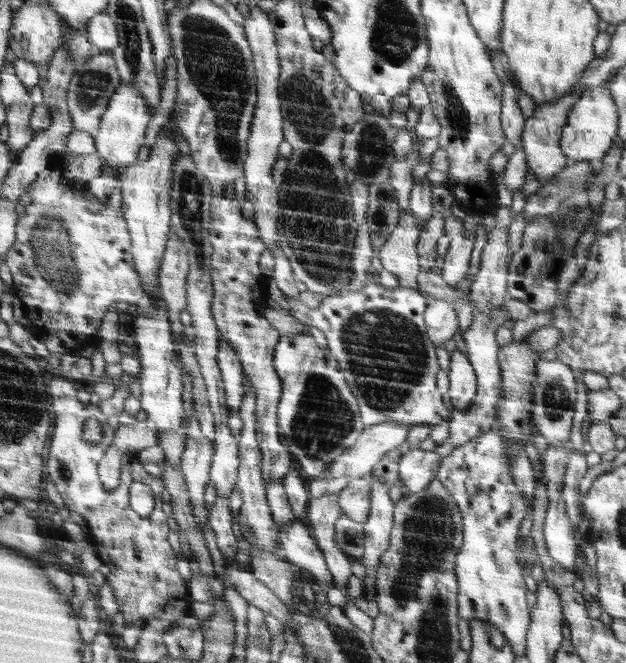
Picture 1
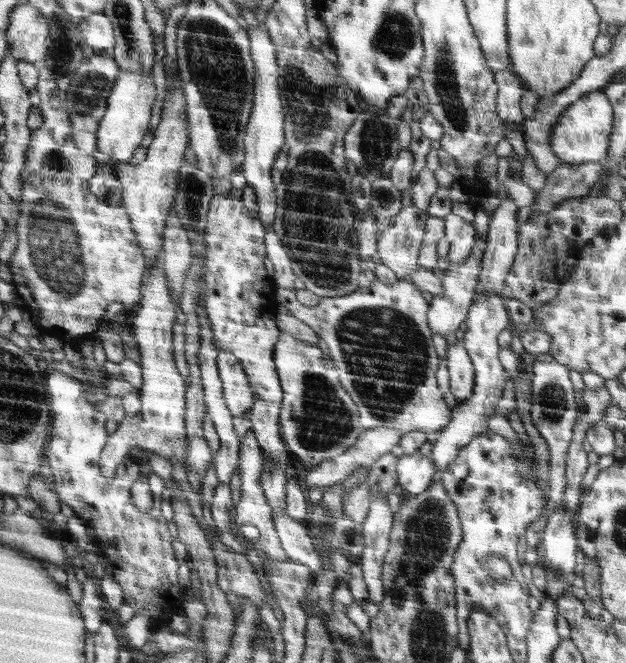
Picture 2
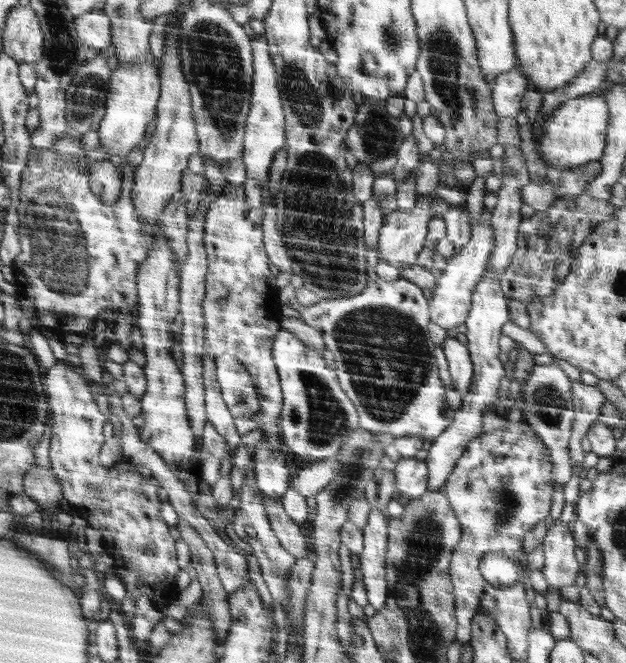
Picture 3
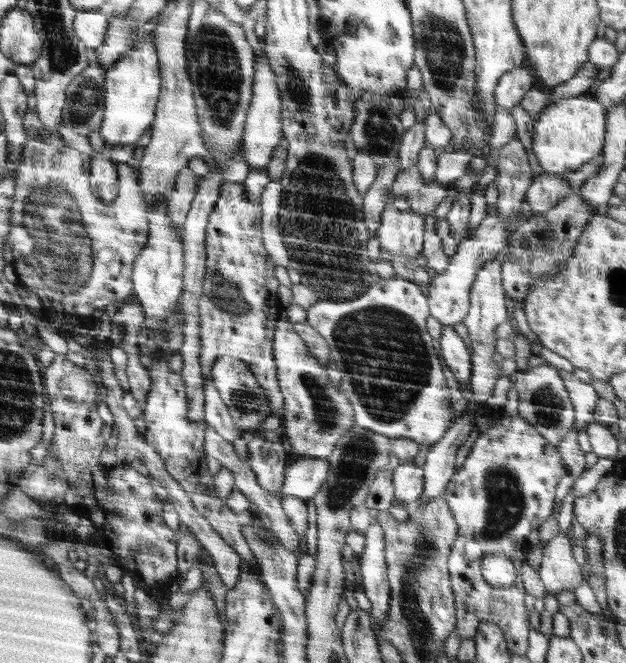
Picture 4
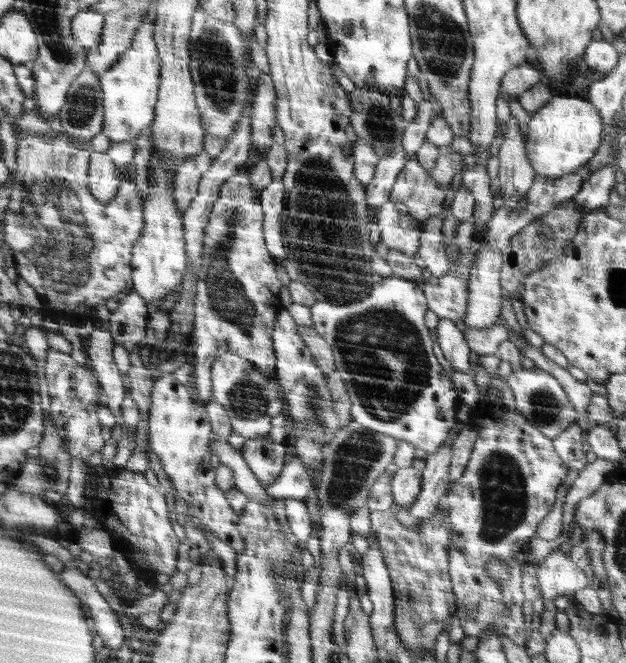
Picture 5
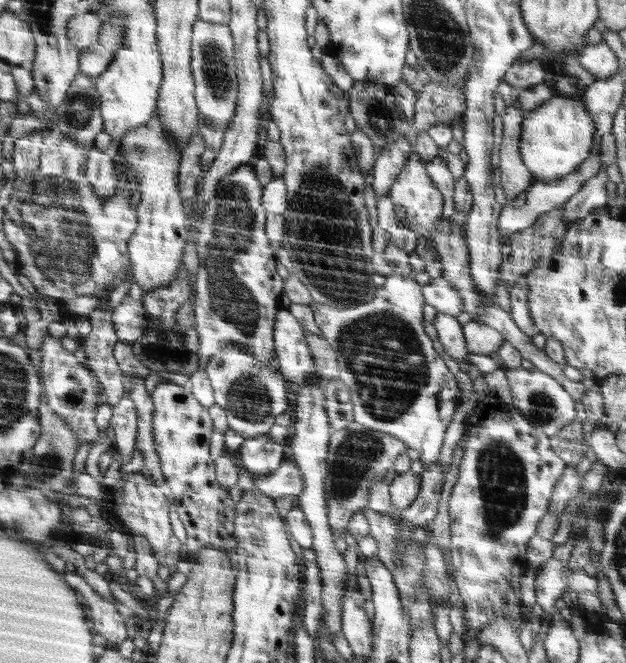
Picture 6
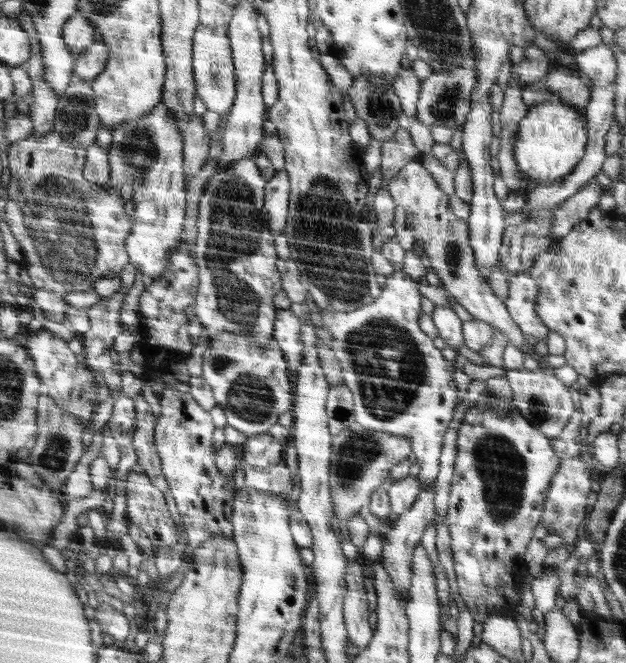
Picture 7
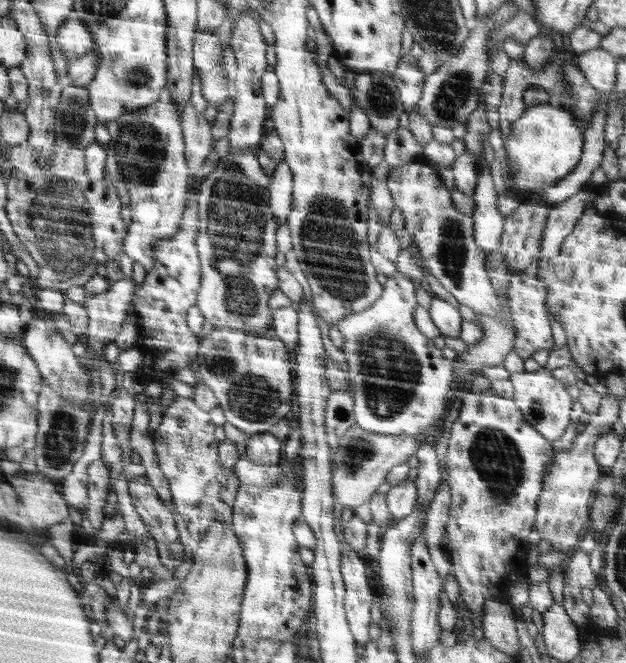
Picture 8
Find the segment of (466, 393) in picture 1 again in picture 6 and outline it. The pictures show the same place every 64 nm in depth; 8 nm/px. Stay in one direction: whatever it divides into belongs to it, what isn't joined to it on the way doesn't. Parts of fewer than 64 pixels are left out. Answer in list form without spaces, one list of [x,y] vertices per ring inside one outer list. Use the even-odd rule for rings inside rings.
[[[438,311],[433,325],[436,327],[437,338],[443,344],[445,352],[458,364],[461,361],[469,362],[466,342],[462,336],[465,334],[462,332],[462,324],[450,313]]]

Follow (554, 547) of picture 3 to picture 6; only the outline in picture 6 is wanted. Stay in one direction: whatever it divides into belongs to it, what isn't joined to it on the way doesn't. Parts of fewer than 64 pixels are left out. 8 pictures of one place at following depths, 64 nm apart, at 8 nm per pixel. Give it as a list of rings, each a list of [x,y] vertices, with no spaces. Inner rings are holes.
[[[549,558],[544,564],[542,564],[540,570],[538,570],[535,579],[536,589],[536,602],[542,606],[542,610],[546,615],[552,615],[552,613],[558,612],[555,607],[556,600],[562,598],[564,591],[582,592],[582,590],[590,590],[590,592],[596,592],[598,590],[598,581],[596,577],[588,575],[586,571],[570,568],[568,561],[558,560],[555,558]]]

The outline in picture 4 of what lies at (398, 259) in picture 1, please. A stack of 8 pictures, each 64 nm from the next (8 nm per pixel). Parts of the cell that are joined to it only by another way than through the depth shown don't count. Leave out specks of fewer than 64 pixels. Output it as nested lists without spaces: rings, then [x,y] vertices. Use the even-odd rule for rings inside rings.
[[[387,204],[381,215],[381,224],[378,227],[380,248],[383,248],[391,257],[405,256],[412,261],[421,254],[424,246],[425,216],[411,211],[400,212],[393,205]]]

